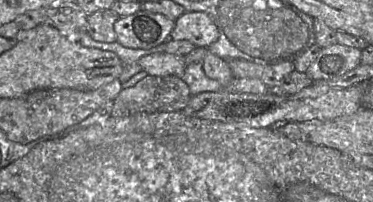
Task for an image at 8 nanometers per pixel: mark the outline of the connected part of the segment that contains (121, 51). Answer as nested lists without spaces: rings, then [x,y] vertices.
[[[89,34],[84,35],[79,43],[85,47],[96,48],[104,51],[114,52],[122,61],[123,71],[119,76],[121,84],[128,81],[136,73],[142,71],[140,59],[146,55],[161,53],[165,51],[165,44],[162,43],[149,49],[131,49],[122,46],[119,42],[104,43],[95,41]]]

